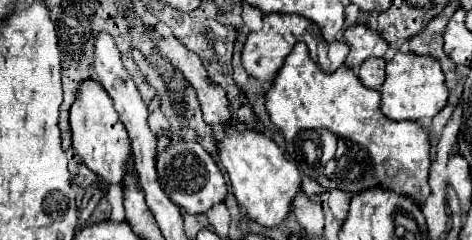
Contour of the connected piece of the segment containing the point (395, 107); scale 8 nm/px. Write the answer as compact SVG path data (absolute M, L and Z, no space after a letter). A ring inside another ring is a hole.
M399 51L391 61L387 61L387 79L381 87L381 111L389 119L393 121L431 119L447 105L447 99L449 89L445 87L445 75L437 59Z

